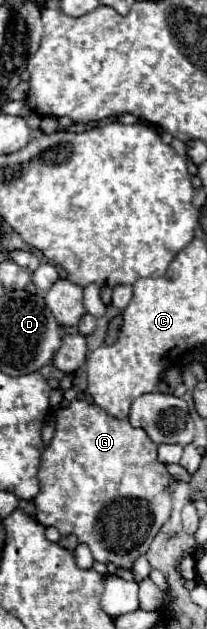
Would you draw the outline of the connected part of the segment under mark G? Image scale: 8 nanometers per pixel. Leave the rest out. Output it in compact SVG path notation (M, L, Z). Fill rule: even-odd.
M82 398L68 402L56 412L56 432L42 452L38 470L40 492L36 494L36 518L44 526L54 526L62 536L74 534L78 542L88 544L94 560L112 562L114 566L132 568L134 560L150 548L156 532L170 518L170 474L156 458L156 444L142 428L134 428L128 418L114 418L98 404Z

